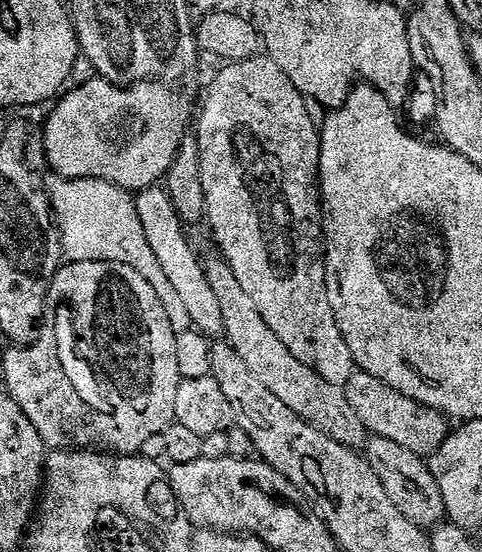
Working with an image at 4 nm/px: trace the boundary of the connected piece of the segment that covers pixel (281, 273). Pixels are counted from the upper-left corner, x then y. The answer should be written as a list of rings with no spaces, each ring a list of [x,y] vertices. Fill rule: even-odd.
[[[255,55],[247,61],[237,61],[230,68],[227,74],[220,76],[216,86],[211,87],[209,97],[203,98],[204,110],[199,110],[198,125],[200,121],[200,134],[194,137],[195,144],[200,146],[200,178],[202,179],[202,191],[204,192],[204,211],[206,214],[206,225],[212,228],[216,236],[216,245],[225,261],[238,275],[238,283],[246,290],[246,295],[254,299],[254,307],[266,319],[270,331],[282,339],[282,343],[306,367],[310,367],[326,383],[346,387],[350,383],[352,374],[357,372],[356,360],[352,357],[350,347],[342,335],[342,331],[336,326],[336,310],[333,298],[330,296],[330,274],[326,268],[326,238],[324,236],[324,222],[322,220],[322,202],[320,199],[320,129],[318,121],[312,118],[310,102],[307,97],[302,96],[286,79],[282,67],[274,63],[267,55]]]

